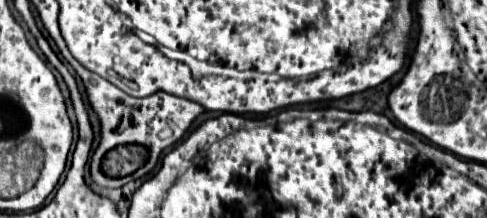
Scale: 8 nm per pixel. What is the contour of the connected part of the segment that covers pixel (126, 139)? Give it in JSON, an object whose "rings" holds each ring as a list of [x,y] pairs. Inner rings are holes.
{"rings":[[[74,62],[72,66],[78,72],[78,76],[82,78],[84,86],[86,86],[86,92],[88,92],[88,100],[90,100],[90,104],[92,104],[92,108],[98,114],[100,124],[102,124],[102,140],[100,140],[100,146],[96,148],[96,152],[92,156],[92,164],[90,164],[92,178],[100,186],[118,188],[128,180],[136,180],[138,176],[152,172],[156,168],[162,152],[166,148],[174,146],[186,134],[190,124],[204,112],[204,108],[200,104],[196,104],[192,100],[186,100],[186,98],[176,98],[176,96],[166,94],[166,92],[156,92],[156,94],[146,96],[146,98],[132,98],[126,92],[122,92],[118,86],[114,86],[112,82],[108,82],[108,80],[100,78],[98,74],[94,74],[94,72],[86,70],[84,66],[80,66],[78,62]],[[118,144],[144,144],[150,150],[148,164],[140,172],[136,172],[132,176],[126,176],[126,178],[108,178],[108,176],[104,176],[104,172],[100,168],[102,158],[110,148],[114,148]]]}

